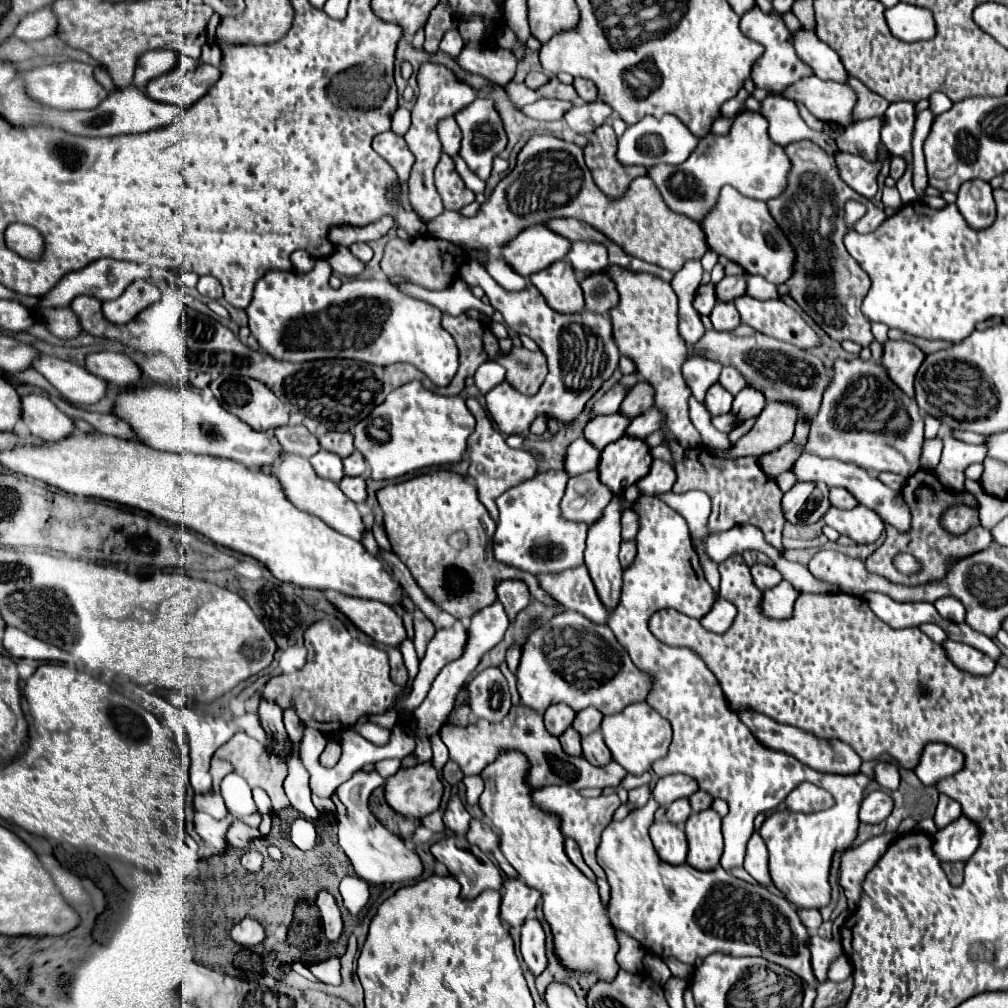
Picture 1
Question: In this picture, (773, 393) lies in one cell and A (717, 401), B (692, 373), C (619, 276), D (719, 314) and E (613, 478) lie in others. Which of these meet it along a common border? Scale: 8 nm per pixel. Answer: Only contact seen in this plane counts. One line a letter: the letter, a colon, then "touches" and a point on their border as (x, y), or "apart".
A: apart
B: touches (706, 358)
C: touches (686, 352)
D: touches (727, 330)
E: apart

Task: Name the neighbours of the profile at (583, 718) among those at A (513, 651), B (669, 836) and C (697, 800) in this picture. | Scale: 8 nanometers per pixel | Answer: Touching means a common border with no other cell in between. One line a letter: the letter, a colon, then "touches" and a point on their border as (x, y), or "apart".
A: apart
B: apart
C: apart

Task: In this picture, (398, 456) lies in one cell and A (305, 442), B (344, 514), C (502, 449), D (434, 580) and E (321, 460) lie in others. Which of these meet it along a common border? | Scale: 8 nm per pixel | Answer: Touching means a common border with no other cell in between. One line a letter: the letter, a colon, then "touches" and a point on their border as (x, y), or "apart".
A: apart
B: apart
C: touches (474, 425)
D: touches (428, 468)
E: apart

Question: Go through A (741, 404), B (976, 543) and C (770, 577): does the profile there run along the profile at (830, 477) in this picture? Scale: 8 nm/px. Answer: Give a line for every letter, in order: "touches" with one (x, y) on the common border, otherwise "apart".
A: apart
B: touches (910, 516)
C: apart

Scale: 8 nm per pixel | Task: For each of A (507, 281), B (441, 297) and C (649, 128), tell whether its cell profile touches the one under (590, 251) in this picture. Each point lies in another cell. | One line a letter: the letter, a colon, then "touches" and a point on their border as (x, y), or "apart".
A: apart
B: apart
C: apart

